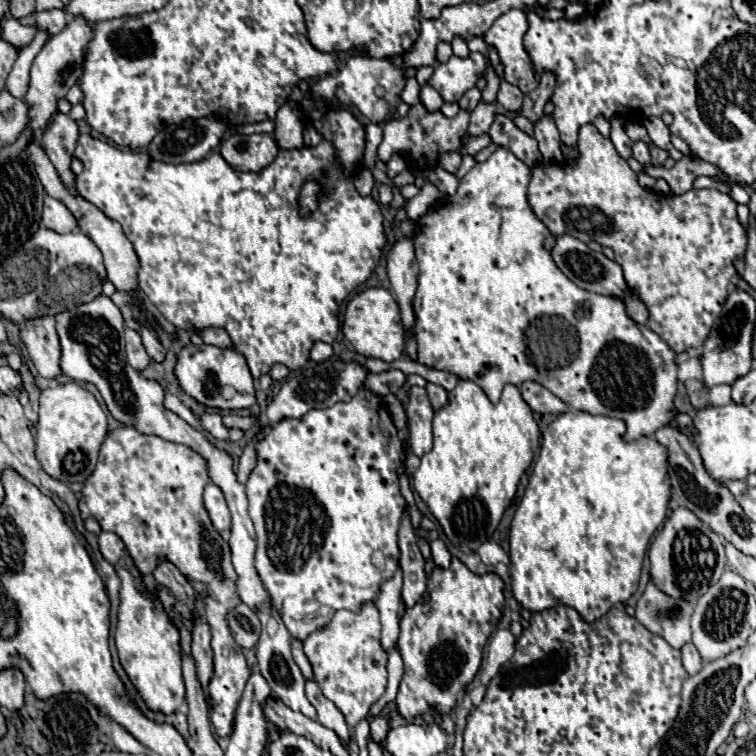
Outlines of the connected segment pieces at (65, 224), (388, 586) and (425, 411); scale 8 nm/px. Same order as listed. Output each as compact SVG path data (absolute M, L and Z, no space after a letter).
M54 197L44 199L42 221L48 229L52 229L56 233L70 233L70 231L80 229L80 223L76 221L74 213L70 209L64 209L64 203L56 201Z
M399 567L388 581L380 585L380 593L376 597L376 607L380 611L380 623L382 623L382 647L388 653L392 651L400 635L400 621L398 621L398 613L402 607L400 589L402 589L402 570Z
M424 387L410 389L410 403L406 407L408 425L410 425L410 445L416 457L422 457L432 449L432 419L434 409L428 401L428 393Z

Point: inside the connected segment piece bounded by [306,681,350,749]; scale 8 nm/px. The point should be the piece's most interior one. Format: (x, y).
(328, 715)

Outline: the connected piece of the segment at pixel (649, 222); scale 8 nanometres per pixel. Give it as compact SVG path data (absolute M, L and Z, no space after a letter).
M588 123L588 125L582 125L580 127L580 133L578 133L578 159L574 161L566 161L566 163L560 163L560 165L552 165L552 163L540 163L536 167L532 167L532 181L530 181L530 187L528 187L528 203L530 207L534 209L536 217L552 231L552 235L562 235L562 233L568 233L584 243L588 241L596 241L604 247L610 247L614 251L614 261L622 267L624 271L624 279L630 287L630 291L648 307L650 311L650 329L654 333L658 333L666 343L668 347L674 351L674 353L682 353L682 351L688 351L688 349L698 349L704 345L704 341L708 339L708 333L714 325L714 319L718 317L718 313L722 311L724 307L724 301L728 297L728 285L730 285L730 279L736 275L736 269L734 269L734 259L736 257L742 257L746 253L746 231L744 227L740 225L738 221L738 215L736 215L736 201L728 195L728 193L722 193L718 189L690 189L688 193L682 193L682 195L658 195L656 191L648 191L644 187L638 185L638 177L636 173L630 169L630 165L626 163L626 159L622 159L614 147L614 143L608 139L608 137L602 137L600 131Z

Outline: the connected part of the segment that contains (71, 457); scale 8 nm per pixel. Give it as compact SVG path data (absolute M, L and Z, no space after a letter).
M62 383L56 387L48 387L40 395L38 415L40 415L40 419L38 419L38 429L36 429L36 457L42 463L44 471L64 483L84 483L96 467L98 451L100 451L100 445L104 443L104 437L108 431L106 413L102 411L96 397L76 383Z

